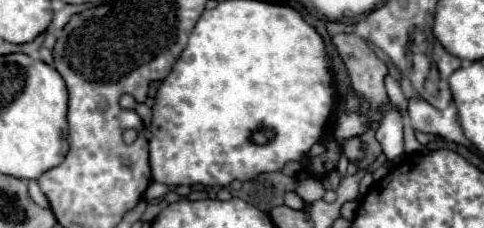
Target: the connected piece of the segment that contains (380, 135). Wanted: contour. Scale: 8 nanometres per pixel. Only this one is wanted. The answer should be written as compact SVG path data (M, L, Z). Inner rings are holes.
M390 104L384 108L386 116L380 120L380 126L376 130L376 138L386 154L388 160L398 158L404 152L404 140L402 140L402 116L400 112Z

